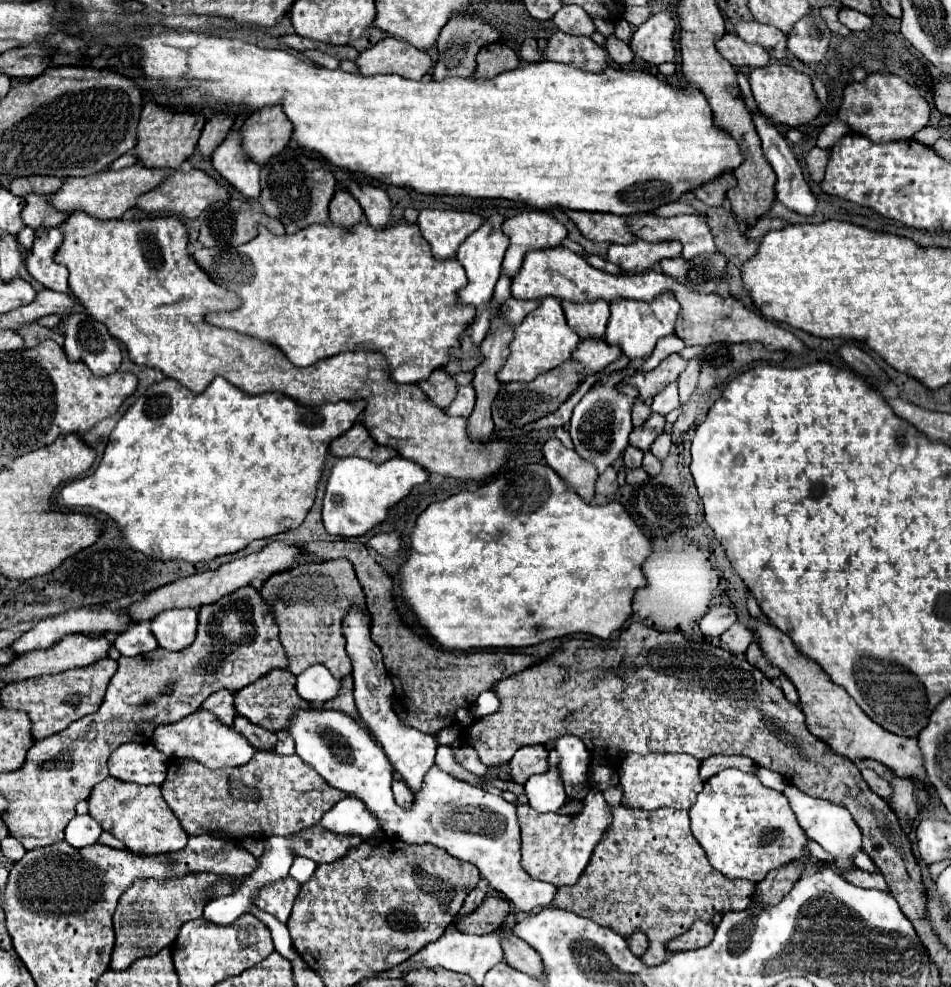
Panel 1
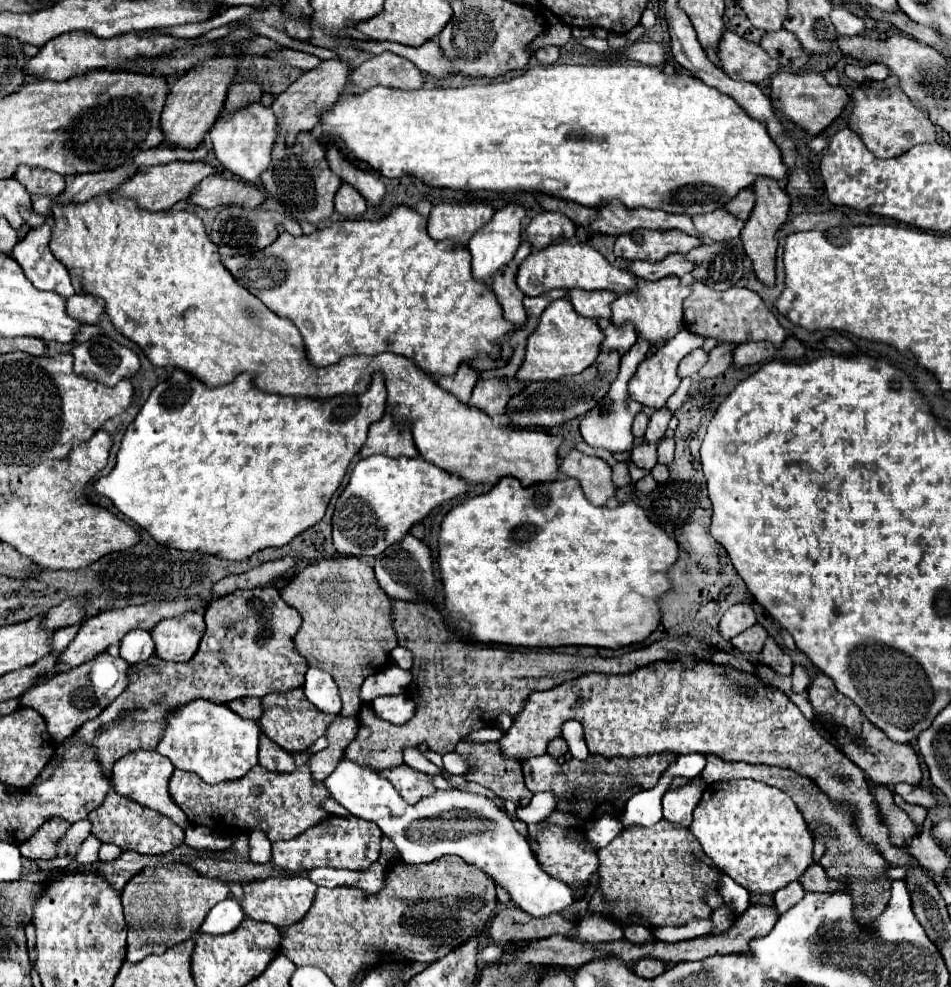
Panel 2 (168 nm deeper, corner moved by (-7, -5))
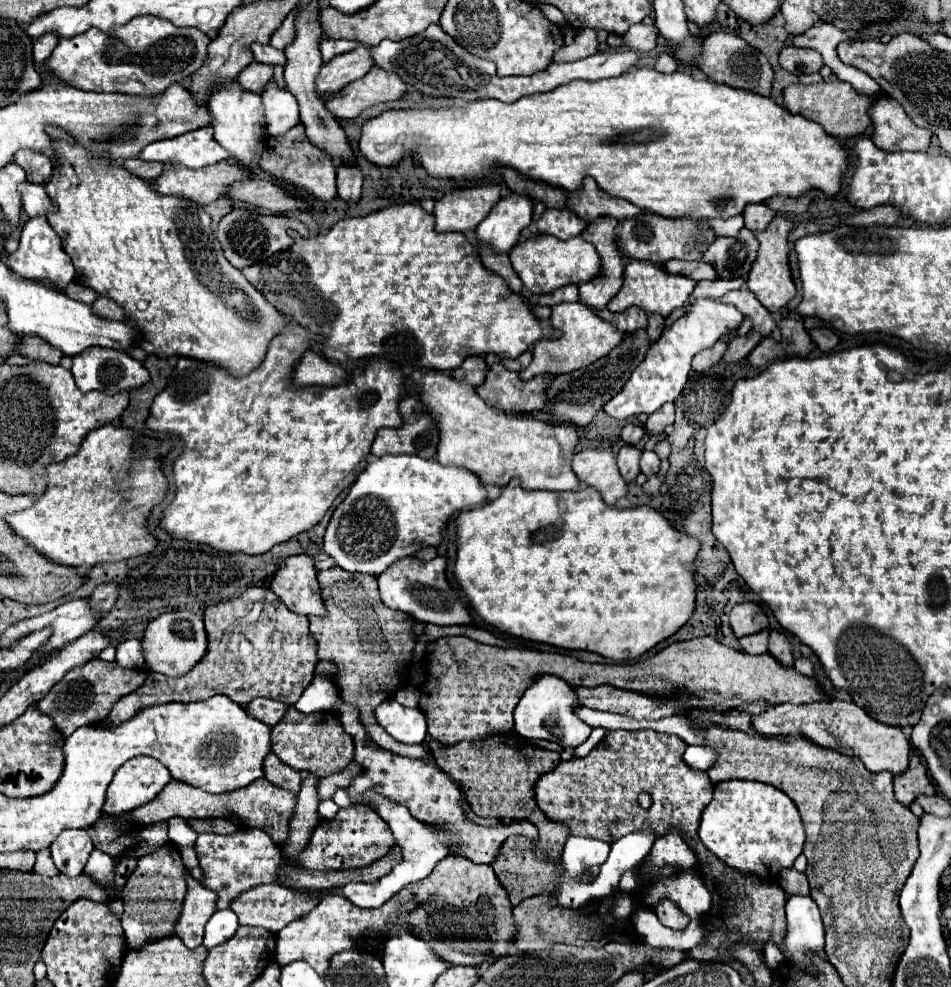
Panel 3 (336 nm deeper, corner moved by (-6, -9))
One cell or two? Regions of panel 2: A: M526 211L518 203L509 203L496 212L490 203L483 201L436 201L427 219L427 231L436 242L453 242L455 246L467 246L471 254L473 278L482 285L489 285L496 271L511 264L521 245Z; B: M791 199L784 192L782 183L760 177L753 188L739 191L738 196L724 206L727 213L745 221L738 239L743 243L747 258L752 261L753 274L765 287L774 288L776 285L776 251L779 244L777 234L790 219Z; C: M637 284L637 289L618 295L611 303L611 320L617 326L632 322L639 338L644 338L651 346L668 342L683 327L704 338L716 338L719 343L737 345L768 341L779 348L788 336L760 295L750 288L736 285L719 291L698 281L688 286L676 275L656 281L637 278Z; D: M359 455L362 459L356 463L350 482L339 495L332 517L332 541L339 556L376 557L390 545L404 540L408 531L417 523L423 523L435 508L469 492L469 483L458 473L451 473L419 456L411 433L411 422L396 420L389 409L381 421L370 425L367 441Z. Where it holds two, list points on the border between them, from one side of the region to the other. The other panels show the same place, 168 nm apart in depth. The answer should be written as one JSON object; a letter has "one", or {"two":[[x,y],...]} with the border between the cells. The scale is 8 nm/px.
{"A":{"two":[[495,212],[467,241],[467,245]]},"B":{"two":[[753,188],[755,200],[751,213],[745,222]]},"C":{"two":[[691,286],[690,293],[682,302],[682,321],[684,326]]},"D":{"two":[[419,456],[400,455],[392,457],[377,453],[362,458]]}}

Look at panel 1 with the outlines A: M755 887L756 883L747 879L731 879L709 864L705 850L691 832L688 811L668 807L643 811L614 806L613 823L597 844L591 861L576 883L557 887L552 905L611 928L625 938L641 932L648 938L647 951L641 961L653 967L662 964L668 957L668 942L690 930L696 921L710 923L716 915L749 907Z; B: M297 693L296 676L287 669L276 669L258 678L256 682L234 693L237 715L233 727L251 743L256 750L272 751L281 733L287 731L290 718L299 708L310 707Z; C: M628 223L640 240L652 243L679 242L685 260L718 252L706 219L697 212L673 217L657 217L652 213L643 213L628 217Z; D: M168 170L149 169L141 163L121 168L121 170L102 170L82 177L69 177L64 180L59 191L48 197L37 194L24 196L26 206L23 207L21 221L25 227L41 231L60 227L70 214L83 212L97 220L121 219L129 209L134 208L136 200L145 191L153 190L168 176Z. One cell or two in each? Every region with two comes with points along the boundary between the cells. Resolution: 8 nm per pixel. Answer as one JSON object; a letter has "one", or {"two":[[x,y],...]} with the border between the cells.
{"A":"one","B":{"two":[[237,715],[242,715],[253,723],[279,734]]},"C":"one","D":{"two":[[47,197],[47,202],[54,209],[68,215]]}}

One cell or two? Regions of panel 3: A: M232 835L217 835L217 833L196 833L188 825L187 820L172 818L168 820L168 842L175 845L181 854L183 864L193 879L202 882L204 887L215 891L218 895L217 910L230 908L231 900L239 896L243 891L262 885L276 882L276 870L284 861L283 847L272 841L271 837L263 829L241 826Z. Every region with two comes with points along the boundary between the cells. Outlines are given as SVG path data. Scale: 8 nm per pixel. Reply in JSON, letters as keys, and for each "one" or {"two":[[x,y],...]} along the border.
{"A":{"two":[[198,834],[195,837],[193,847],[198,865],[202,870],[202,881]]}}

